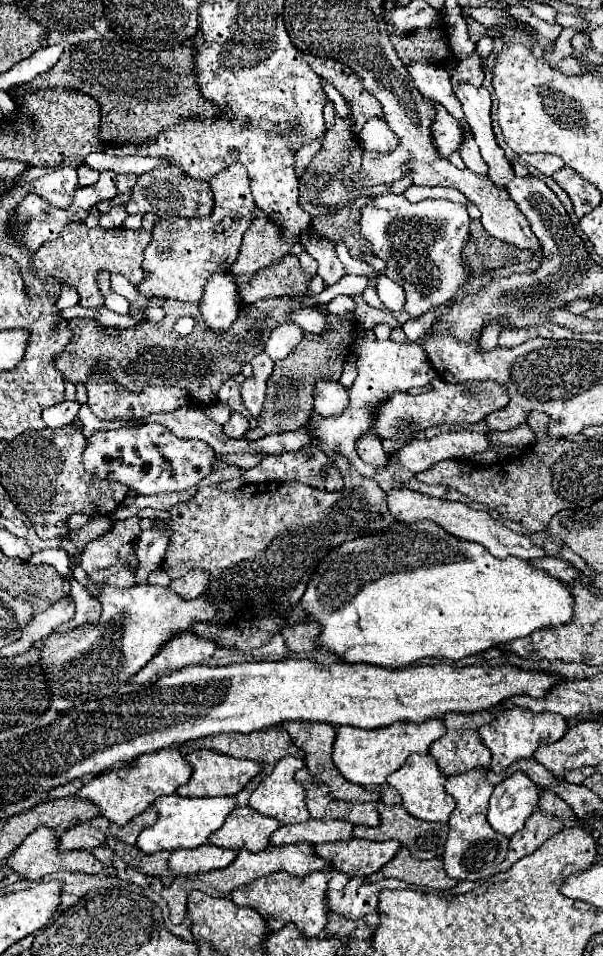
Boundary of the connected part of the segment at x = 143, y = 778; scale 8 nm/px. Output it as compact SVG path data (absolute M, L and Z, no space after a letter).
M180 749L158 751L158 755L142 755L138 759L138 767L130 767L130 771L110 771L110 775L98 775L98 779L90 779L82 789L76 791L78 799L86 799L96 803L100 815L116 825L126 825L138 813L144 813L158 797L176 793L180 785L184 785L192 775L192 767L182 757Z

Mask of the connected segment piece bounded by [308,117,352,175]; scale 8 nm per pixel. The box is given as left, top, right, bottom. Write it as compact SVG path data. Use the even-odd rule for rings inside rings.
M336 117L336 125L326 133L322 141L322 149L310 161L308 173L316 171L316 173L336 175L342 169L344 159L350 157L350 149L352 149L350 137L352 137L350 121Z

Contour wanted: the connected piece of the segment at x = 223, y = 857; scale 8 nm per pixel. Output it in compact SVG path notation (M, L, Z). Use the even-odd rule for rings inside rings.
M200 845L198 849L176 849L168 859L168 869L174 875L194 875L206 873L214 869L224 869L236 857L236 851L216 847L216 845Z

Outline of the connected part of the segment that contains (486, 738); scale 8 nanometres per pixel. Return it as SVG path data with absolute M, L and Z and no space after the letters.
M512 707L506 711L500 711L492 723L480 727L480 737L486 747L492 751L492 763L490 769L504 771L510 767L512 761L518 761L522 757L532 757L532 751L536 751L544 743L554 743L564 737L566 733L566 719L558 713L532 713L524 707Z

